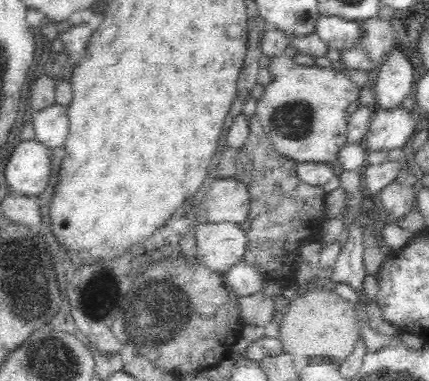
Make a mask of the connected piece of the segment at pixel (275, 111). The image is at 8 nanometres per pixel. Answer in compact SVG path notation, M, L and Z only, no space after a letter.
M282 54L273 57L268 66L272 81L257 100L255 115L260 119L272 148L296 162L329 163L338 171L341 152L348 144L348 121L351 114L346 108L357 102L360 89L344 72L317 65L296 64Z

